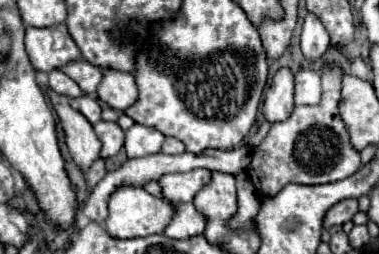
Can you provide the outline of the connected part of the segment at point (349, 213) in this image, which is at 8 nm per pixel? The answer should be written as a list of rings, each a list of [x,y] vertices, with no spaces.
[[[357,199],[339,201],[337,205],[333,205],[333,207],[327,211],[325,221],[323,221],[323,227],[329,229],[329,227],[333,227],[333,225],[343,225],[343,223],[351,221],[355,213],[357,213]]]

